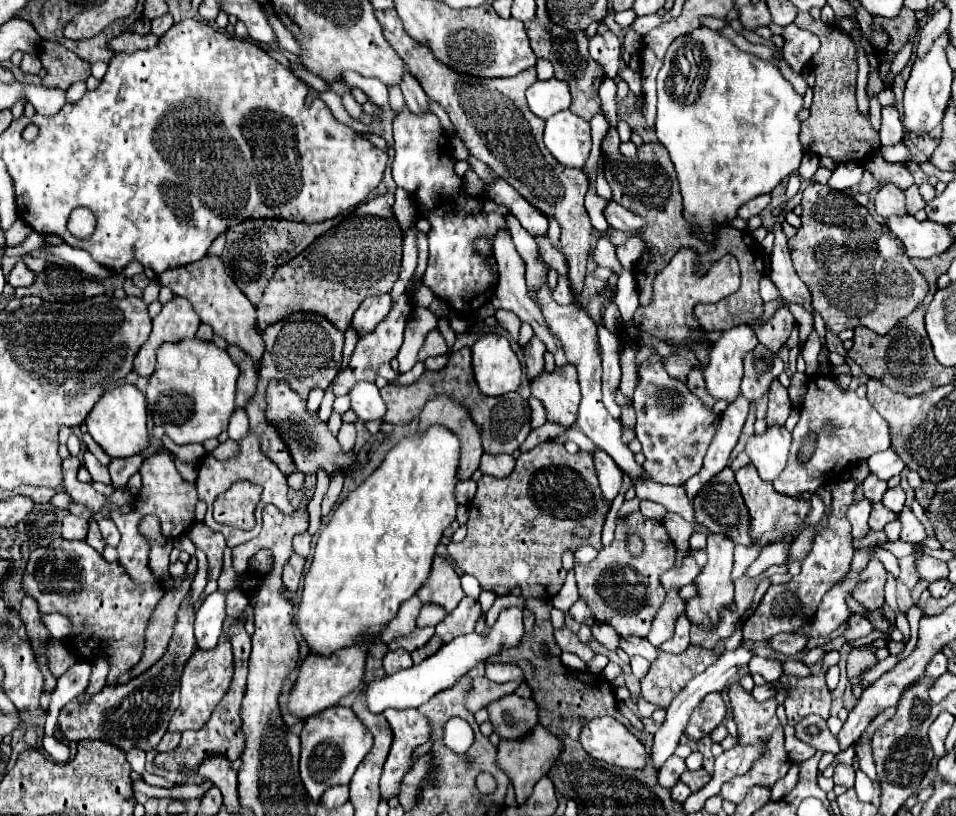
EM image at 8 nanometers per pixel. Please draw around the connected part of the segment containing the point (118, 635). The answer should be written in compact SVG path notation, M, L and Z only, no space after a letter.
M64 538L54 540L50 548L44 548L44 556L40 556L34 562L26 564L24 576L22 576L22 590L26 596L34 598L38 602L40 612L58 612L66 616L72 624L70 632L70 646L76 652L76 656L84 662L92 662L96 658L106 658L110 664L110 672L106 678L106 684L112 686L116 680L132 670L138 660L142 658L142 644L144 644L144 630L148 624L148 618L152 616L158 600L164 596L162 586L154 584L134 584L130 576L120 568L116 562L106 562L94 548L90 548L86 542L68 542Z

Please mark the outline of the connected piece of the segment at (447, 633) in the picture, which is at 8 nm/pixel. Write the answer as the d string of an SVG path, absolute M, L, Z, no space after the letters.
M464 598L456 610L452 610L438 626L436 626L436 636L442 640L442 644L452 642L456 636L474 632L474 626L480 618L480 604L478 600Z

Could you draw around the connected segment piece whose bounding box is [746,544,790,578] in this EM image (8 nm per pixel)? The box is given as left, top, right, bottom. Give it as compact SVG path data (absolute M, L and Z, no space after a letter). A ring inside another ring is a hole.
M772 544L772 546L766 546L760 552L760 556L756 558L756 562L746 570L746 576L748 578L756 578L768 566L772 566L772 564L784 564L786 562L786 556L788 556L788 550L790 550L788 544Z

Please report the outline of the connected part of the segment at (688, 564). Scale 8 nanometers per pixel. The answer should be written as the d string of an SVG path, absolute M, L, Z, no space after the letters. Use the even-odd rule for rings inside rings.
M688 556L680 568L676 568L676 570L672 568L662 576L662 584L666 590L670 586L686 586L698 576L698 572L700 572L700 566L696 564L696 560L692 556Z

